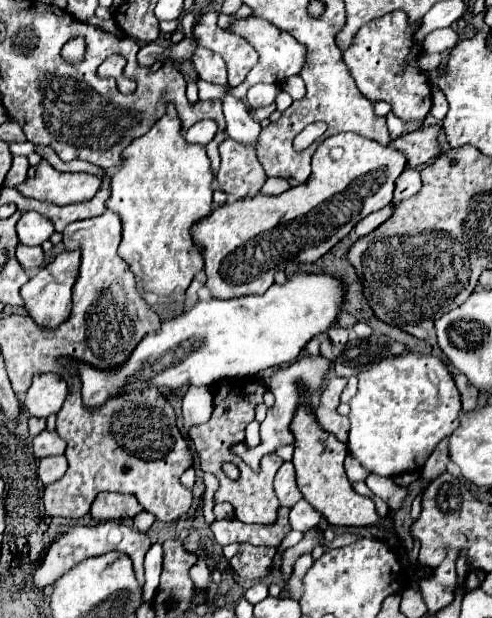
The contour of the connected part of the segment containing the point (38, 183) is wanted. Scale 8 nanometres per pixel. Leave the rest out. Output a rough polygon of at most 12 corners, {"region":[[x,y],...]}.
{"region":[[42,159],[16,189],[68,205],[92,199],[100,177],[60,173]]}

